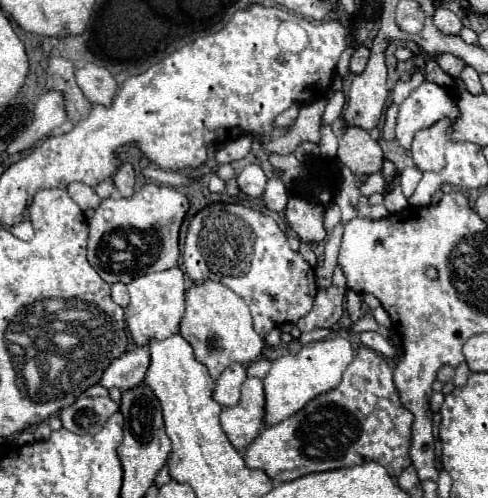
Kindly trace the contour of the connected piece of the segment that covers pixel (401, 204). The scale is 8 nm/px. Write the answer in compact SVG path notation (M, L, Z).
M398 176L394 178L394 188L392 188L390 192L386 192L384 198L386 198L386 202L384 202L386 208L388 208L388 212L392 212L392 214L396 214L396 212L408 208L408 200L404 198L404 194L402 194L402 190L400 190L400 178L398 178Z

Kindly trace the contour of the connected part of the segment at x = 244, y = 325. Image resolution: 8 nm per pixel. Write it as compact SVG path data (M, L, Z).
M212 280L194 284L186 292L186 314L180 324L180 334L194 344L196 358L208 366L214 380L234 362L254 362L264 348L264 338L252 328L252 316L246 302L228 286Z

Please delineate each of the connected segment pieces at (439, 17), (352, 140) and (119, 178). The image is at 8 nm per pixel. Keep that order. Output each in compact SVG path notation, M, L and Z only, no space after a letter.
M438 6L436 12L434 12L434 26L440 32L444 32L444 34L452 34L454 36L454 34L460 34L462 22L460 22L460 18L452 10L448 10L444 6Z
M350 126L340 140L338 158L354 172L354 174L374 174L382 168L382 148L370 134L358 126Z
M122 164L114 174L114 184L120 190L124 198L130 198L134 194L134 168L130 164Z

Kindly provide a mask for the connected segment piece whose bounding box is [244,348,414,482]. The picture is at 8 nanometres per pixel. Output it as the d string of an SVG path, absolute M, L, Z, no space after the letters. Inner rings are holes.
M360 348L352 360L352 364L346 368L340 386L336 386L330 392L324 392L308 402L300 412L286 418L280 424L266 426L260 436L246 448L244 462L248 468L262 468L272 480L288 482L296 480L298 476L306 476L310 472L324 472L324 470L336 470L346 466L356 466L364 462L378 462L382 464L390 476L400 476L402 470L406 470L410 460L410 432L412 432L412 412L404 408L400 402L400 394L392 380L392 366L374 350Z

